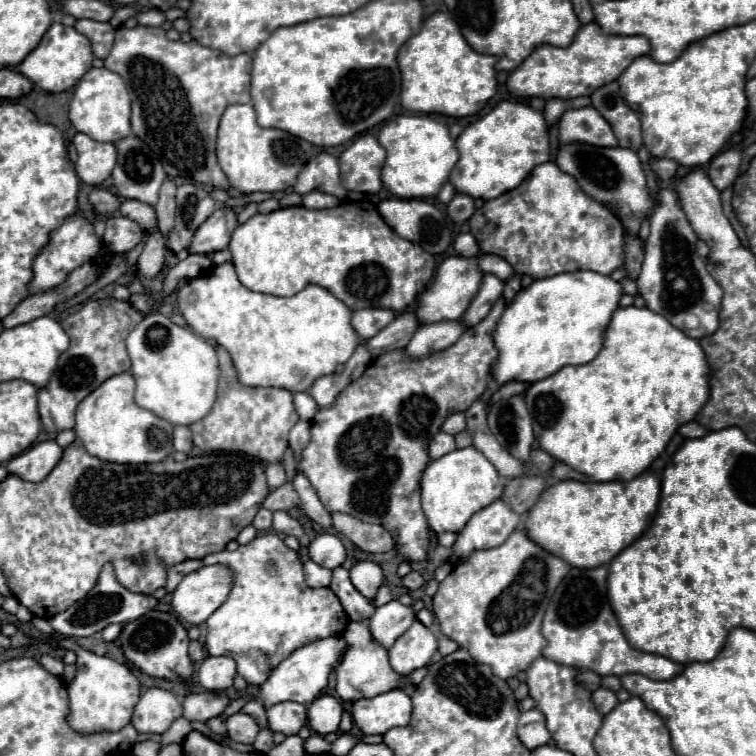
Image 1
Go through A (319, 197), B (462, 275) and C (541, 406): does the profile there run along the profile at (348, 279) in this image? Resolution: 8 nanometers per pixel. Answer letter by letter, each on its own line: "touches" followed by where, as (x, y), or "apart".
A: touches (321, 208)
B: touches (426, 287)
C: apart

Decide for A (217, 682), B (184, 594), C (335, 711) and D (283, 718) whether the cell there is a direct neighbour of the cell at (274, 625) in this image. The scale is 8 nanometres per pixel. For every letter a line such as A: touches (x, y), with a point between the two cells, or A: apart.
A: touches (226, 655)
B: touches (231, 586)
C: apart
D: apart

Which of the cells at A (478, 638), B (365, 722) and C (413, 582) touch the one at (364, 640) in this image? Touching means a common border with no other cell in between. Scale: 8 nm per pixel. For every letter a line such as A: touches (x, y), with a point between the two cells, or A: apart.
A: apart
B: touches (377, 694)
C: apart

